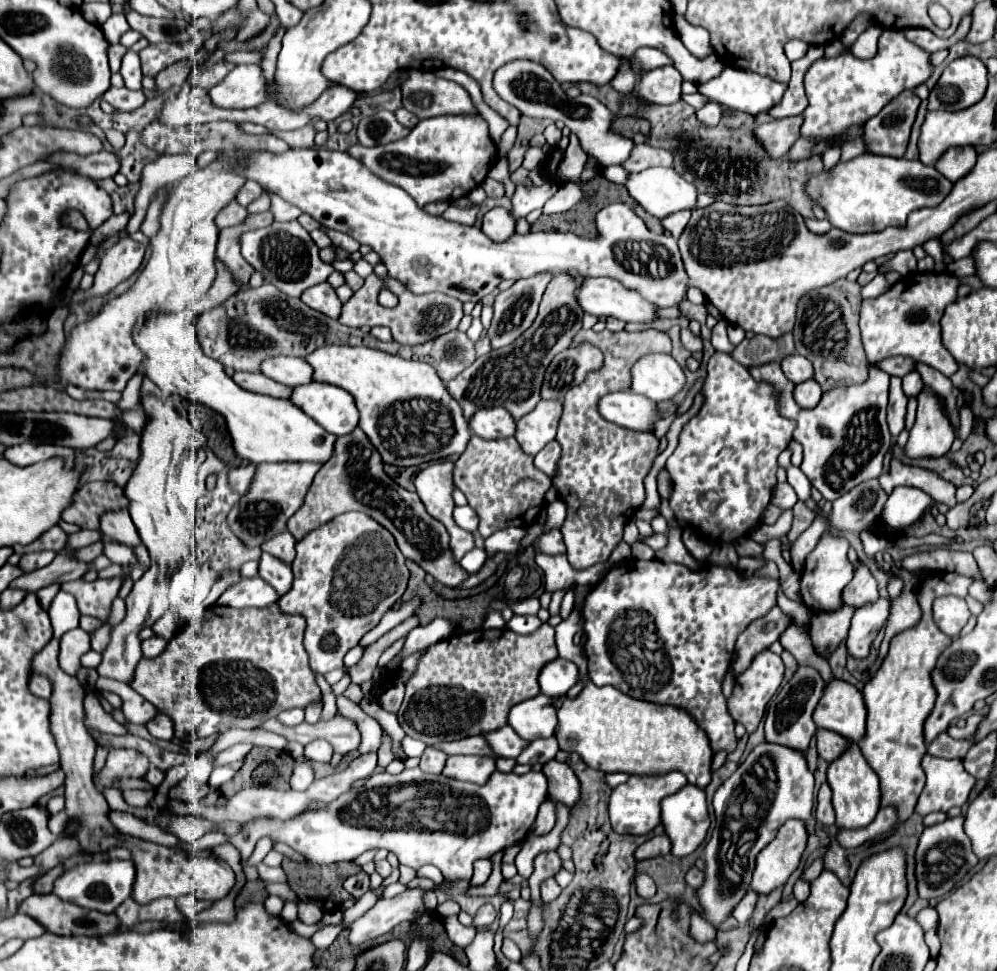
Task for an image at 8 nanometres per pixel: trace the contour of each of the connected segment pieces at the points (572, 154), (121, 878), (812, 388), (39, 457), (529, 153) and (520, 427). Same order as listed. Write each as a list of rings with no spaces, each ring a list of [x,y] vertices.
[[[570,135],[570,145],[568,145],[566,153],[564,153],[562,163],[558,165],[558,177],[564,179],[564,181],[566,179],[574,181],[574,179],[580,177],[584,165],[586,165],[586,155],[584,155],[584,151],[580,147],[580,141],[574,135]]]
[[[90,861],[78,863],[72,869],[64,869],[62,877],[54,881],[54,895],[76,903],[86,909],[96,909],[100,913],[112,913],[126,897],[130,897],[130,887],[134,883],[134,863],[132,861]]]
[[[808,379],[808,381],[802,381],[794,387],[792,391],[794,395],[794,401],[800,405],[800,407],[808,407],[812,409],[814,405],[818,405],[820,397],[822,397],[822,389],[820,385],[814,381],[814,379]]]
[[[22,443],[22,445],[14,445],[8,447],[4,451],[4,457],[14,463],[14,465],[32,465],[50,457],[64,457],[68,463],[68,467],[72,465],[74,459],[74,451],[70,447],[62,447],[62,445],[34,445],[34,443]]]
[[[530,147],[526,151],[522,167],[529,170],[534,168],[535,163],[536,167],[540,167],[544,161],[546,161],[546,155],[544,155],[544,153],[542,153],[539,148]]]
[[[540,401],[534,411],[518,421],[514,437],[524,453],[534,457],[546,443],[556,437],[556,427],[562,413],[560,409],[560,401]]]

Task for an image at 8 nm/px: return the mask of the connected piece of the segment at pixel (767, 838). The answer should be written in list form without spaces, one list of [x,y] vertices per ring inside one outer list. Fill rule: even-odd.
[[[762,743],[762,745],[754,747],[748,753],[748,757],[738,765],[738,769],[732,773],[732,777],[728,777],[718,787],[718,791],[714,793],[714,801],[712,801],[714,813],[716,813],[716,827],[712,831],[710,841],[704,847],[704,863],[706,863],[704,883],[696,889],[696,897],[698,897],[698,903],[702,907],[702,917],[706,921],[710,921],[714,925],[714,929],[718,929],[732,915],[738,901],[746,895],[746,891],[750,887],[752,871],[756,865],[756,855],[776,837],[778,827],[792,817],[802,819],[808,825],[814,825],[814,821],[810,817],[812,803],[814,803],[814,775],[812,775],[812,771],[808,771],[804,753],[798,753],[794,749],[786,749],[784,745]],[[724,871],[726,871],[726,875],[736,875],[736,879],[730,881],[726,877],[726,885],[724,885],[724,879],[722,879]]]

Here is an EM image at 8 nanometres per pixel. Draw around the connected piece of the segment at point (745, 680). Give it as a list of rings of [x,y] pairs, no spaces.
[[[768,649],[758,653],[752,659],[750,667],[736,677],[734,691],[728,697],[728,711],[730,711],[730,715],[736,723],[742,723],[746,727],[748,733],[754,733],[758,729],[758,725],[762,721],[762,715],[764,715],[764,709],[766,709],[768,701],[772,699],[772,695],[778,691],[778,687],[782,683],[782,677],[784,677],[784,663],[782,663],[780,655],[774,655]]]

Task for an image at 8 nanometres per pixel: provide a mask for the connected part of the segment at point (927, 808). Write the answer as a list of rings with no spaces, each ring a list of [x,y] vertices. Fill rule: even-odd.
[[[930,755],[924,757],[922,767],[926,771],[926,787],[922,791],[922,795],[918,797],[916,803],[916,813],[918,815],[928,815],[934,811],[948,811],[950,807],[960,807],[968,801],[968,795],[976,783],[974,777],[970,777],[970,773],[966,773],[966,769],[962,767],[960,759],[934,759]]]

